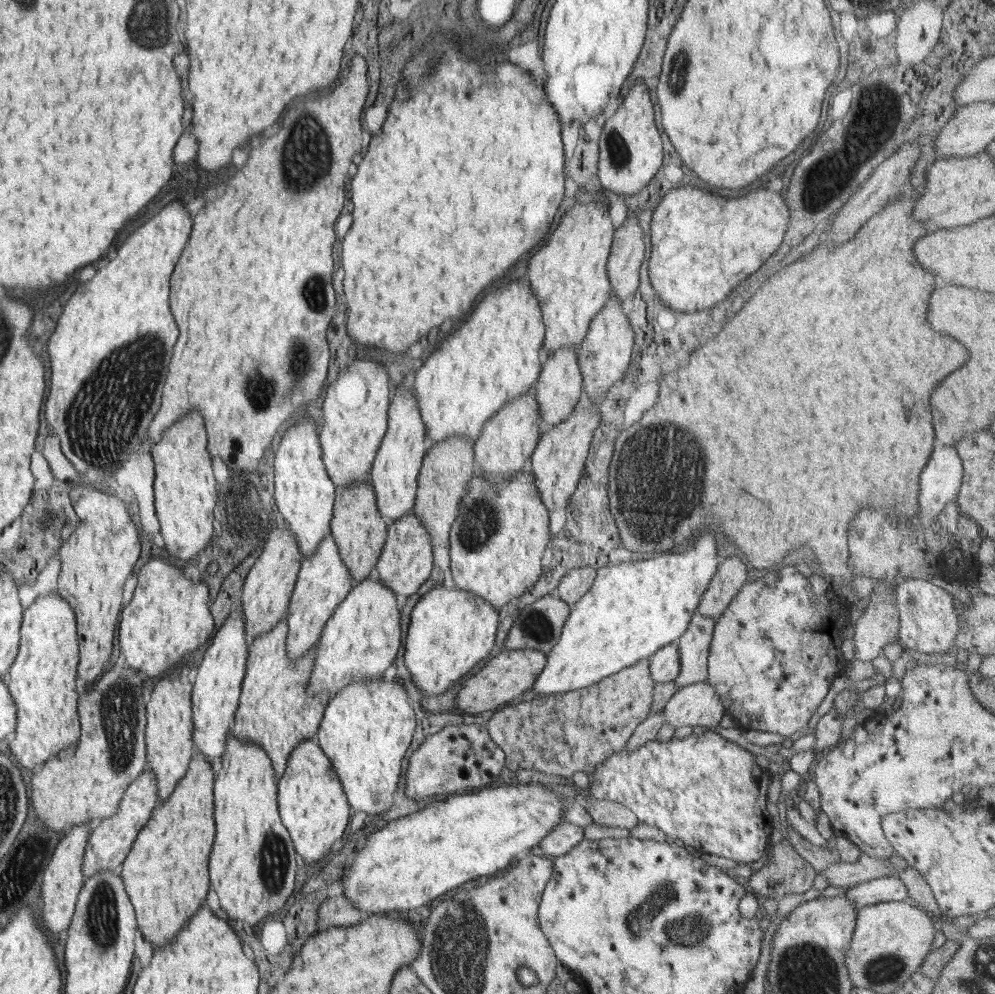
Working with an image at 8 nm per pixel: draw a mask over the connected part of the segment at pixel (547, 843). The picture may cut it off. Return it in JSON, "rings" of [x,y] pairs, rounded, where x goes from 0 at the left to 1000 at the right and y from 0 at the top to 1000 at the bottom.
{"rings":[[[569,826],[549,841],[541,852],[549,861],[559,863],[574,857],[587,844],[588,833]]]}

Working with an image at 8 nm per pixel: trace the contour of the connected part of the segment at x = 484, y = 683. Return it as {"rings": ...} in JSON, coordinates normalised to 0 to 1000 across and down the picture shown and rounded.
{"rings":[[[507,654],[464,687],[464,693],[457,700],[457,711],[464,716],[474,718],[488,715],[498,716],[498,712],[513,709],[517,702],[533,694],[549,667],[550,657],[542,654]]]}

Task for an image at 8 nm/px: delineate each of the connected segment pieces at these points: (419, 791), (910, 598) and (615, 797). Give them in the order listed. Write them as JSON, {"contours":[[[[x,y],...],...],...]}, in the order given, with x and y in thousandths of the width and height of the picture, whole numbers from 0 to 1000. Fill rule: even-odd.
{"contours":[[[[460,728],[444,732],[433,739],[412,762],[408,777],[407,799],[421,804],[445,798],[460,799],[464,794],[498,790],[508,771],[508,759],[493,744],[488,730]]],[[[918,581],[908,584],[901,593],[901,608],[904,616],[904,642],[909,651],[942,659],[958,656],[958,648],[964,637],[963,615],[959,612],[957,599],[935,584]]],[[[711,735],[710,737],[698,738],[695,737],[693,740],[689,740],[687,744],[680,744],[675,742],[671,746],[661,746],[661,744],[655,744],[645,748],[639,757],[621,757],[616,761],[613,761],[611,765],[607,765],[605,768],[599,770],[599,775],[593,781],[597,782],[597,787],[592,791],[593,797],[595,798],[594,803],[602,803],[603,805],[614,805],[621,809],[630,811],[645,828],[649,828],[653,831],[659,831],[666,835],[672,844],[672,846],[682,847],[687,849],[698,857],[707,857],[714,860],[720,860],[735,866],[740,866],[744,869],[758,868],[763,866],[769,861],[770,851],[774,846],[774,839],[776,839],[776,823],[770,815],[770,806],[772,800],[772,792],[774,791],[775,781],[770,779],[767,773],[760,768],[758,761],[738,748],[733,746],[730,742],[726,742],[724,738],[720,736]]]]}

